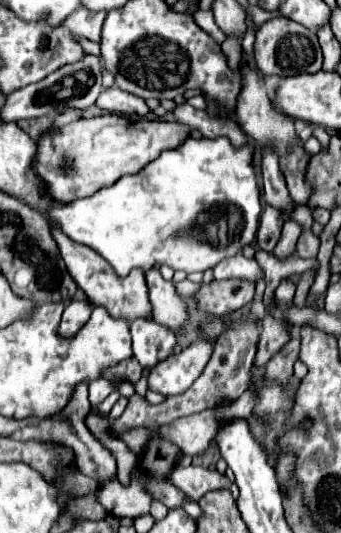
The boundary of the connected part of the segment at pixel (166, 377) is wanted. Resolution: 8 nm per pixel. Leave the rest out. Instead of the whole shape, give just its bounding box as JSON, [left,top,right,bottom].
[148,338,214,396]

